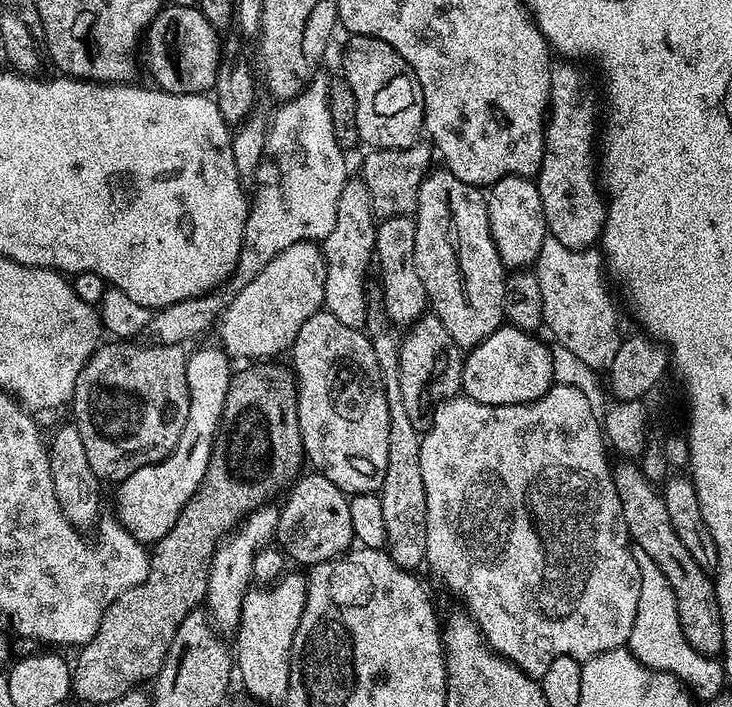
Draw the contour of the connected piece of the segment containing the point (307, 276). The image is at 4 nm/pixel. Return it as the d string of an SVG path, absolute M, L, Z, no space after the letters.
M307 240L294 242L294 246L286 246L282 254L270 258L266 266L246 286L246 290L231 302L229 308L220 315L218 329L220 328L219 347L228 353L229 357L241 356L244 362L260 362L265 358L276 358L279 352L287 353L291 349L298 330L302 330L302 322L309 320L315 312L324 308L324 287L326 286L326 266L324 253L319 243Z

